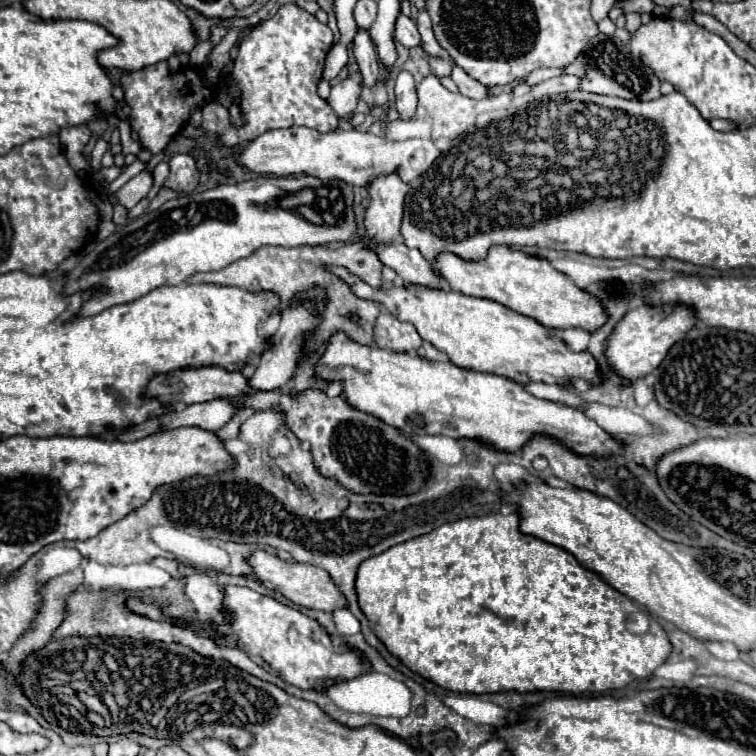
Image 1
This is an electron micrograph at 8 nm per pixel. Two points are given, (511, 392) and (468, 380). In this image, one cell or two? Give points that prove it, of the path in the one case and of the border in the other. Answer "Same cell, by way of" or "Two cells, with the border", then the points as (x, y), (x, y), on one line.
Same cell, by way of (490, 396)

